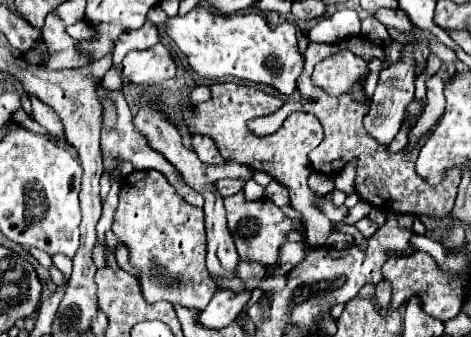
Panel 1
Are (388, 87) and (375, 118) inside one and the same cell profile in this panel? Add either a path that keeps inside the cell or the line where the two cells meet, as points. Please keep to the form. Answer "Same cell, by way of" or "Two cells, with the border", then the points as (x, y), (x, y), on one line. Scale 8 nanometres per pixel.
Same cell, by way of (387, 104)

